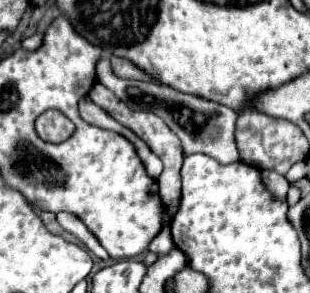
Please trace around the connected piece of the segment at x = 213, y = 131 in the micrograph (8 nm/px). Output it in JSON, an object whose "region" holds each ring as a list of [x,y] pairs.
{"region":[[[103,57],[101,63],[97,65],[96,73],[99,77],[99,83],[105,85],[107,89],[111,89],[129,107],[157,113],[169,125],[169,129],[181,139],[185,155],[205,153],[205,155],[217,159],[221,165],[229,165],[229,163],[239,159],[239,151],[235,145],[237,115],[231,107],[217,105],[217,103],[203,99],[203,97],[197,97],[197,95],[185,95],[173,87],[153,85],[153,83],[133,81],[133,79],[121,79],[113,73],[109,59],[109,57]]]}

